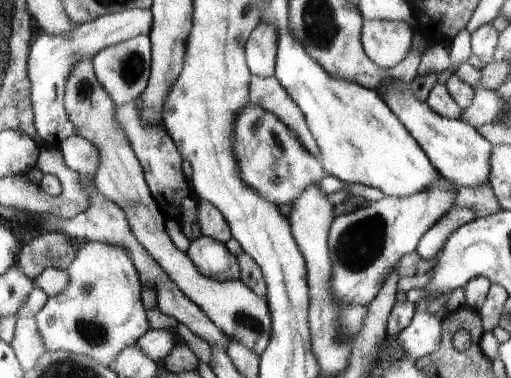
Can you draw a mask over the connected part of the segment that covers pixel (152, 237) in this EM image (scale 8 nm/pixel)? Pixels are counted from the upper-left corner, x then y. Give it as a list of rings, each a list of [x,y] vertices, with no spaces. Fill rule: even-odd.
[[[90,58],[80,61],[66,85],[65,105],[78,134],[90,141],[99,151],[99,167],[93,175],[96,187],[107,200],[120,206],[128,218],[131,230],[144,249],[158,262],[166,275],[175,281],[188,299],[192,300],[228,339],[239,341],[260,355],[267,349],[273,335],[273,321],[267,298],[258,295],[240,280],[220,281],[199,271],[195,262],[172,243],[166,221],[151,195],[146,172],[131,146],[131,139],[117,118],[117,105],[96,77]]]

